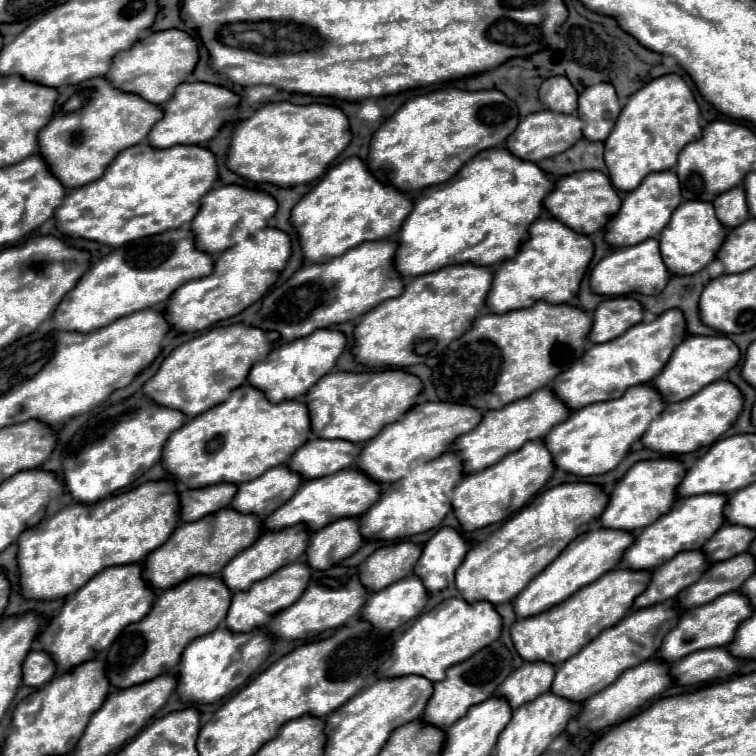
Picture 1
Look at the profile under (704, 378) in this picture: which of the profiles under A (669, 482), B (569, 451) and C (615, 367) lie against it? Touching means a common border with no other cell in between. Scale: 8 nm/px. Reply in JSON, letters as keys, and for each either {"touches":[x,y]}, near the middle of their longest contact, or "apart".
{"A":"apart","B":{"touches":[659,392]},"C":{"touches":[669,358]}}

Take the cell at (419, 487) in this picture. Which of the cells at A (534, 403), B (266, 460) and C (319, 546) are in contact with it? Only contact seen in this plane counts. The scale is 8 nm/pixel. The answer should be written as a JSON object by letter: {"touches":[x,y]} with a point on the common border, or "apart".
{"A":{"touches":[461,459]},"B":"apart","C":{"touches":[361,530]}}

